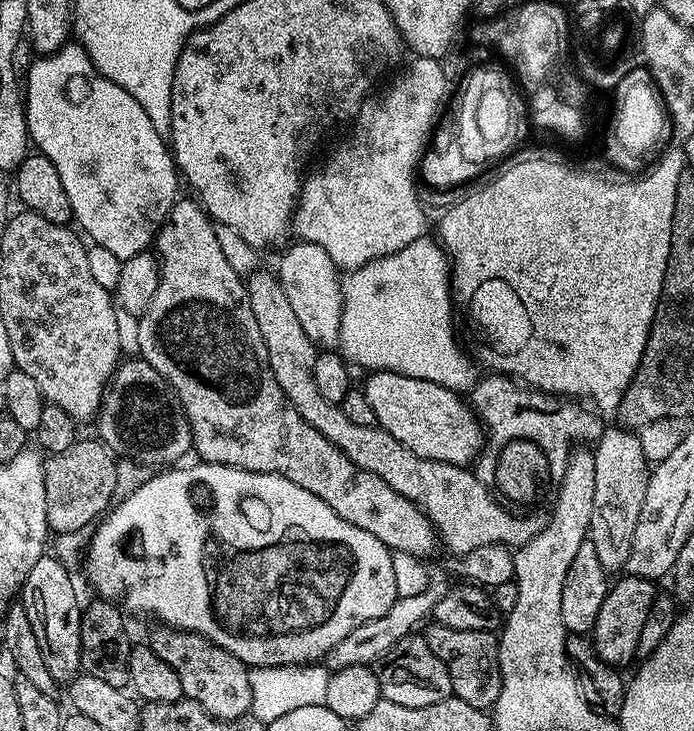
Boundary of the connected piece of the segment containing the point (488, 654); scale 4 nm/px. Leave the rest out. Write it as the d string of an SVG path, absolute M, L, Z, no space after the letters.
M432 622L423 629L422 635L426 646L430 646L434 654L438 654L438 662L446 666L446 674L450 674L450 686L455 699L485 710L496 705L498 694L502 690L502 674L500 642L495 631L450 630L450 626Z

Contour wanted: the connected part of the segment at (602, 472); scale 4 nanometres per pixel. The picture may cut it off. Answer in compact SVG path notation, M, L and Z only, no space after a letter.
M623 426L615 427L605 427L595 441L597 444L596 448L594 447L594 510L590 514L592 524L588 528L588 540L598 553L598 562L602 562L604 571L609 574L619 573L628 563L630 542L634 538L634 526L638 526L638 514L642 514L642 498L646 498L646 486L650 475L650 463L648 464L647 458L644 457L645 441L640 441L635 431Z

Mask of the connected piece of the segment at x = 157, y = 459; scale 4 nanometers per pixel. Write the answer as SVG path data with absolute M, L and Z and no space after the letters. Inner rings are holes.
M142 358L125 359L117 368L100 406L99 424L99 439L113 453L131 454L141 465L172 466L183 461L180 459L187 452L193 451L190 422L176 391L166 382L166 378L162 378L162 374L158 374L158 370L154 370L154 366Z

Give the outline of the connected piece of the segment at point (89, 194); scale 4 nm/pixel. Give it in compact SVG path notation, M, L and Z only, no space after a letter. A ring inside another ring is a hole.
M69 42L64 47L59 48L58 51L49 54L49 56L40 56L33 59L26 73L26 79L28 79L28 84L26 80L24 112L28 115L28 135L31 143L35 147L36 144L40 147L37 148L39 155L50 158L50 162L54 162L54 166L58 169L58 178L62 178L62 186L66 189L66 198L70 198L72 219L77 225L80 223L81 229L79 228L79 231L89 241L92 239L91 243L95 247L110 250L110 254L114 254L114 258L118 258L122 262L143 253L153 243L156 233L160 231L160 225L168 219L170 210L175 206L178 197L181 195L182 176L176 167L175 159L165 137L158 130L154 130L154 122L150 122L146 110L142 110L142 106L138 106L138 102L134 102L134 98L130 94L126 94L126 90L122 90L122 86L110 82L96 71L92 59L88 57L88 51L79 42Z

